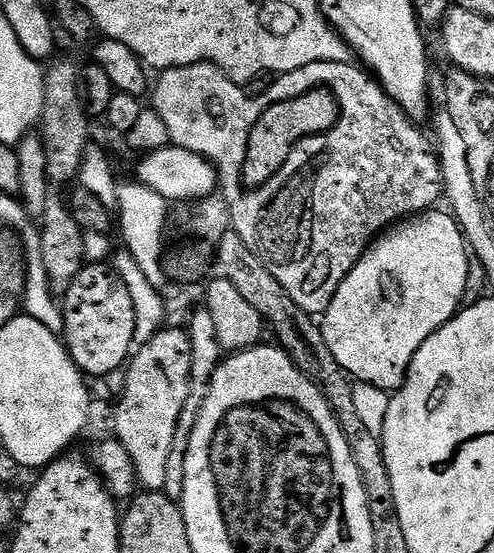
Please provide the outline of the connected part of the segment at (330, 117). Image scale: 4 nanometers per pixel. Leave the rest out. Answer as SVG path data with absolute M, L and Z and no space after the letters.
M316 87L298 97L274 104L268 108L252 132L247 136L246 160L243 162L241 181L247 189L258 189L281 171L292 149L300 141L325 134L336 126L340 118L340 106L328 87Z

